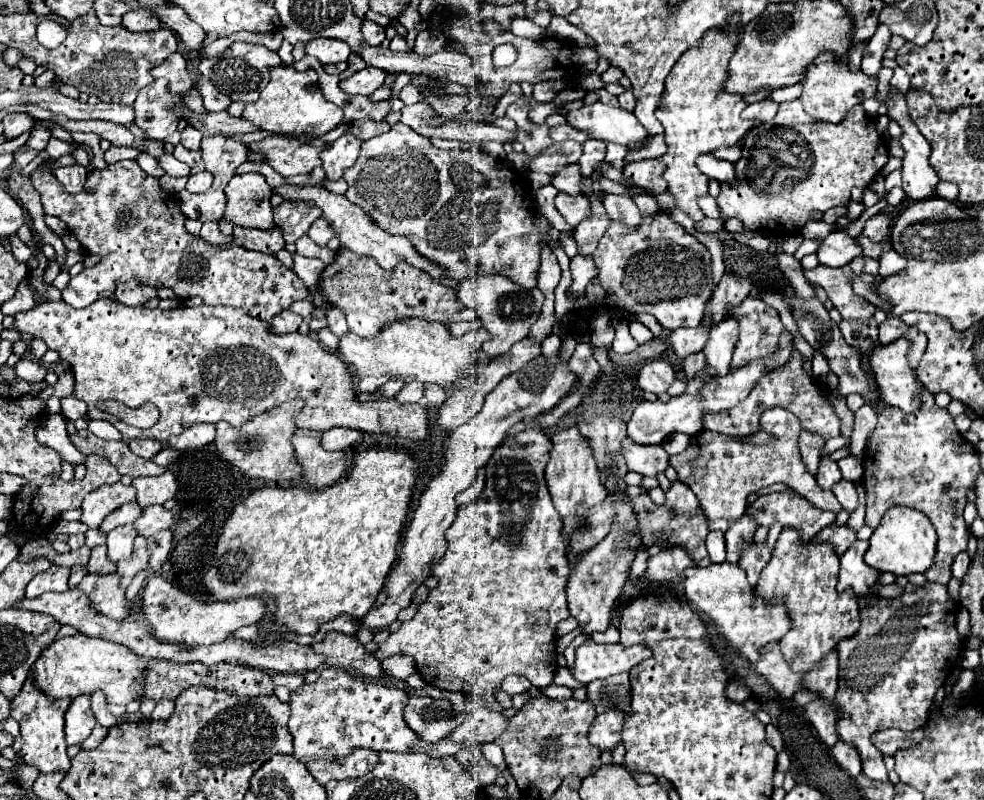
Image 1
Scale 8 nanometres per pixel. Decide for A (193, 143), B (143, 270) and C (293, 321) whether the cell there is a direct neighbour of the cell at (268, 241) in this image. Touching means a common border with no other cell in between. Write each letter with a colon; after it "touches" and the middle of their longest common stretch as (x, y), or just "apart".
A: apart
B: touches (254, 250)
C: apart

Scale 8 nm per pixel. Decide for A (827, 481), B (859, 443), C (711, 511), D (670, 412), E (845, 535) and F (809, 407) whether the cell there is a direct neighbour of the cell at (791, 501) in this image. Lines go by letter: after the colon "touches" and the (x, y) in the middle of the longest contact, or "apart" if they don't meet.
A: apart
B: apart
C: touches (811, 502)
D: apart
E: touches (821, 530)
F: apart

